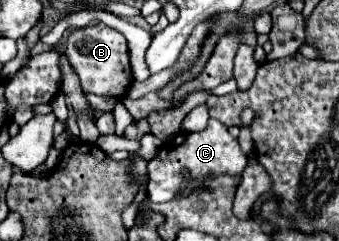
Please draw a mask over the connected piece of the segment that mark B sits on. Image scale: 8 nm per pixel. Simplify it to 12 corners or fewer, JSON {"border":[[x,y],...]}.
{"border":[[101,22],[73,30],[65,54],[85,94],[123,98],[127,40]]}

